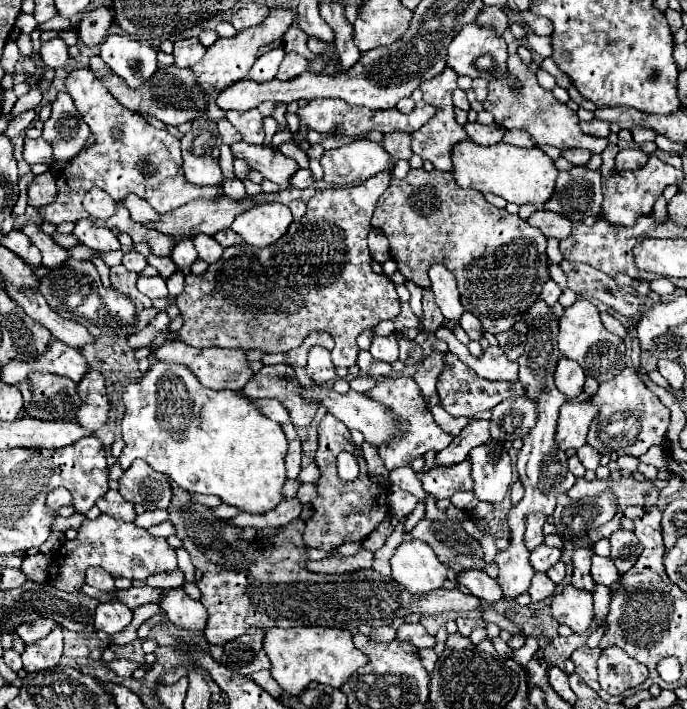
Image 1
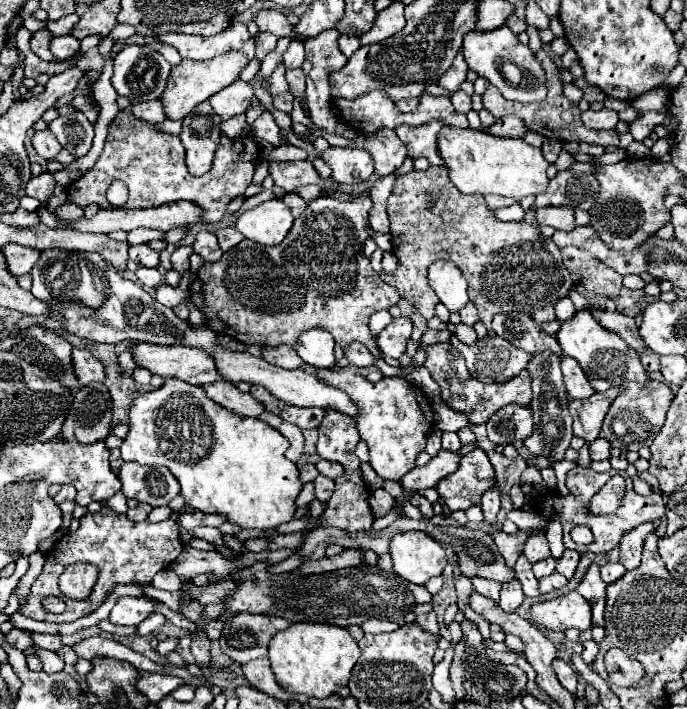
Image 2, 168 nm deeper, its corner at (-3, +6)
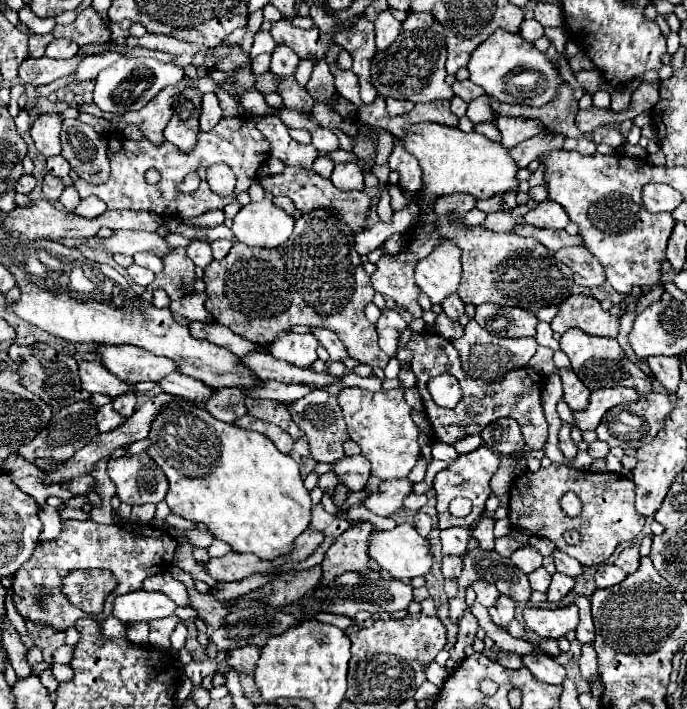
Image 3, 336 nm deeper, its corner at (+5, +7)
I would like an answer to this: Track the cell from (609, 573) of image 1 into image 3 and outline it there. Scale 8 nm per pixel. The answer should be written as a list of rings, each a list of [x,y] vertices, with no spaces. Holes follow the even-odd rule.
[[[602,564],[598,566],[596,574],[594,574],[594,580],[596,580],[596,588],[610,588],[610,586],[616,586],[620,584],[622,580],[626,578],[626,572],[618,566],[612,566],[612,564]]]

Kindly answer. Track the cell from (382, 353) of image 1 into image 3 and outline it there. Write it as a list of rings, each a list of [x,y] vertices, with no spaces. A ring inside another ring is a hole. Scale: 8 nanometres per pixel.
[[[384,308],[382,316],[376,322],[376,332],[378,332],[378,342],[380,348],[392,358],[396,356],[396,348],[398,348],[398,336],[402,330],[406,330],[406,322],[400,316],[398,310],[392,308]]]

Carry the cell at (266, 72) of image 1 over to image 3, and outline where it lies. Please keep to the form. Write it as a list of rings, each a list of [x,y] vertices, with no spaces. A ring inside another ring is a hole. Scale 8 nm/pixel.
[[[260,31],[255,34],[250,51],[250,58],[254,59],[262,53],[271,53],[275,48],[275,42],[268,31]]]

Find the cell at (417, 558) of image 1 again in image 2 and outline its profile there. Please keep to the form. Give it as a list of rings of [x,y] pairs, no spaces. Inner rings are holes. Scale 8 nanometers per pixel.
[[[406,531],[390,541],[394,571],[410,583],[424,585],[446,567],[446,553],[438,541],[422,531]]]

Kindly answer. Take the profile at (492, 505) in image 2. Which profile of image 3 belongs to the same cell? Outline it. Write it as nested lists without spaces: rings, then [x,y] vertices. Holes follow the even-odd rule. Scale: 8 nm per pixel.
[[[480,520],[478,528],[474,530],[474,538],[478,540],[478,548],[484,550],[484,552],[490,552],[494,550],[494,534],[492,534],[492,526],[494,526],[494,520]]]

